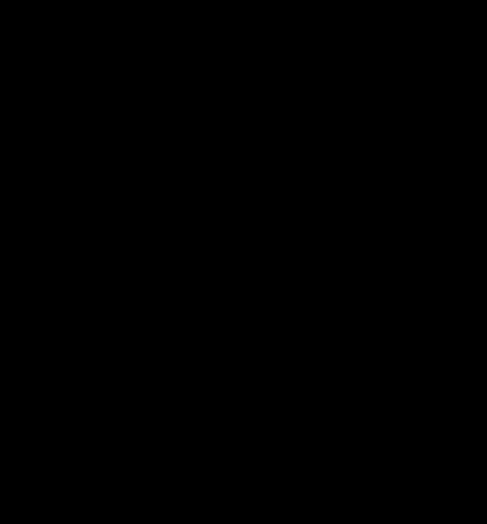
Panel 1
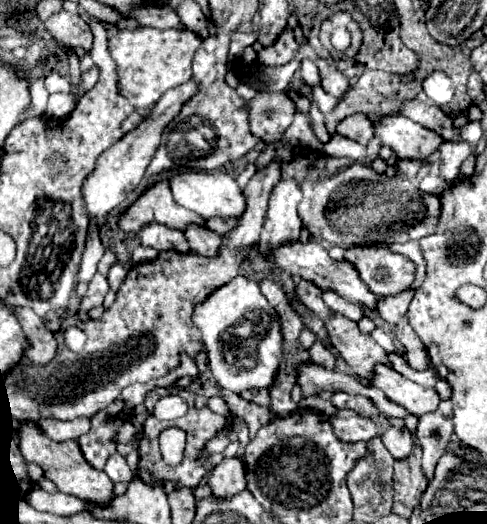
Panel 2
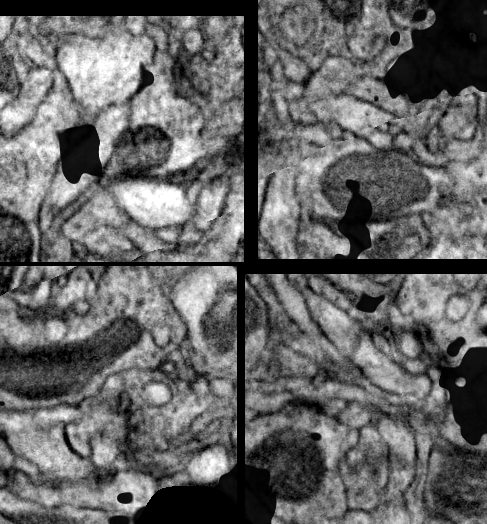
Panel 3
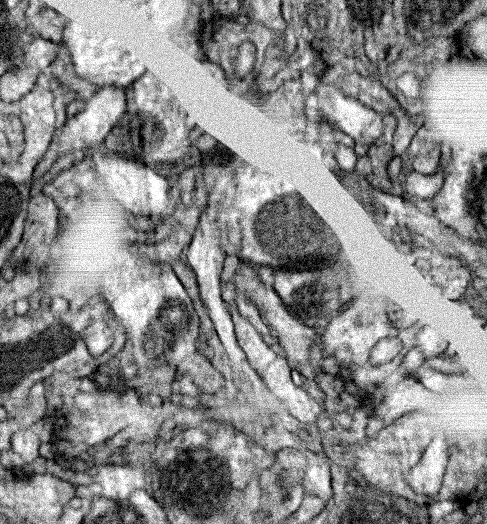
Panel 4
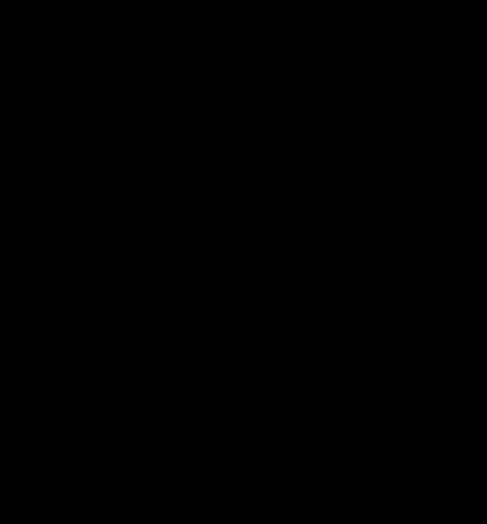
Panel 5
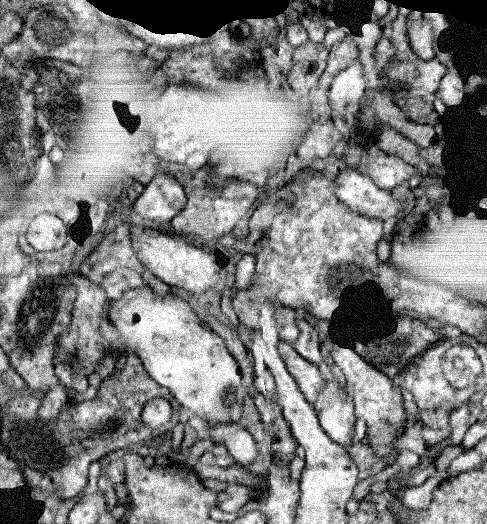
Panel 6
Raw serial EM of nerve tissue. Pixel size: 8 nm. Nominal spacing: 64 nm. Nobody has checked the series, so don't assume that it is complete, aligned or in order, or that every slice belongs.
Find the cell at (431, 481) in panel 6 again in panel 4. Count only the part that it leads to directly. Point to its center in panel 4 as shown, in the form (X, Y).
(342, 435)

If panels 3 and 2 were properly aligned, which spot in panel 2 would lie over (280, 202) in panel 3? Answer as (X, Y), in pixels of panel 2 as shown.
(280, 226)

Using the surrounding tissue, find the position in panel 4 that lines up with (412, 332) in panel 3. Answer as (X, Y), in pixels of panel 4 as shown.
(333, 374)

